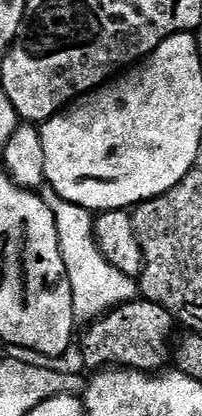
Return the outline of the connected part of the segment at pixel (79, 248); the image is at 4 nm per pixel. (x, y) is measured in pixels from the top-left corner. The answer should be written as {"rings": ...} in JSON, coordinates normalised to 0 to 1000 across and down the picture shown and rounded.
{"rings":[[[282,476],[243,483],[257,514],[272,517],[277,553],[292,558],[297,611],[351,680],[356,736],[391,772],[460,774],[554,750],[599,731],[634,731],[688,709],[693,692],[649,666],[594,659],[495,611],[465,579],[470,522],[421,500],[376,500],[327,481]]]}

